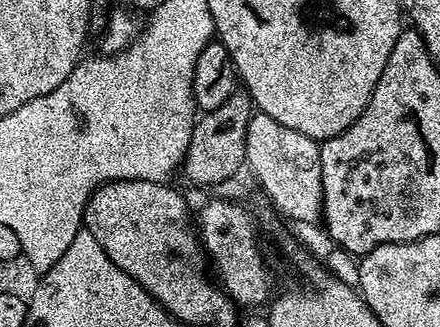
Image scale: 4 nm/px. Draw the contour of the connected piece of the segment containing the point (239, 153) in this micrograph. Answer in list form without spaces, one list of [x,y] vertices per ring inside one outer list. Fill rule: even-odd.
[[[235,92],[214,111],[201,113],[192,127],[192,139],[182,163],[182,174],[194,184],[217,186],[231,181],[247,161],[246,124],[250,124],[254,103],[247,92]]]

